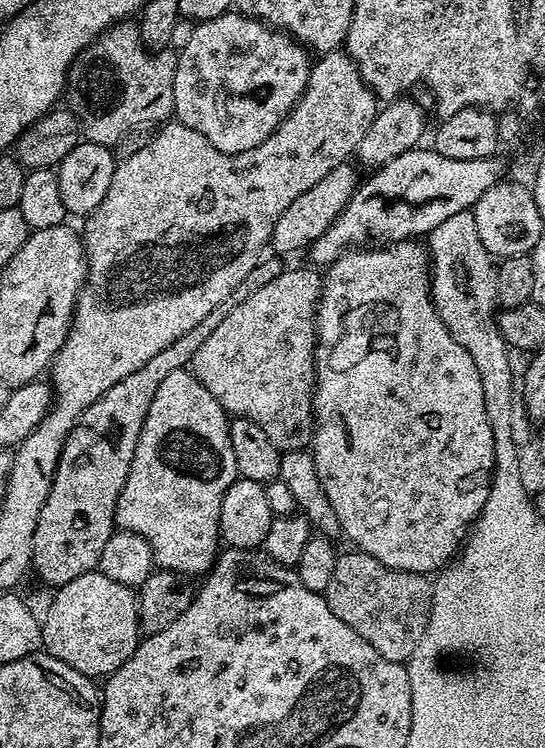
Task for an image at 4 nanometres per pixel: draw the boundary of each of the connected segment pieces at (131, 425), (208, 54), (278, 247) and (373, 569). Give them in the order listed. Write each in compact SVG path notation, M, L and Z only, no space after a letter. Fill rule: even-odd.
M278 256L263 257L259 266L250 270L245 281L237 285L216 309L210 310L187 334L182 334L178 342L170 342L166 350L154 354L142 370L134 370L134 374L110 386L110 390L106 390L106 394L102 394L102 398L98 398L98 402L78 418L64 439L50 494L46 494L46 502L42 502L42 514L38 514L38 526L34 530L30 568L42 583L49 584L49 589L55 590L66 582L74 582L74 578L93 571L99 565L102 550L106 550L106 542L110 542L114 531L118 498L122 494L122 486L126 486L134 446L138 444L138 434L142 434L142 422L146 418L146 410L150 410L154 390L158 390L166 374L191 365L202 343L210 338L211 331L235 306L240 306L255 291L262 290L284 272L286 266L281 260Z
M229 10L223 12L218 18L201 20L193 28L196 29L189 34L188 41L184 44L184 49L179 49L176 57L176 73L174 74L175 119L181 124L190 126L190 130L198 130L198 134L205 136L215 148L222 150L226 154L238 154L242 150L250 150L254 146L258 146L258 142L266 142L266 138L270 138L270 134L274 134L276 127L287 118L292 107L300 101L300 95L306 90L308 76L312 73L313 65L313 61L311 59L308 60L308 56L310 57L309 49L293 40L287 32L273 28L262 20L256 20L253 16L245 16L239 10Z
M348 162L339 164L334 170L330 170L330 174L326 174L326 178L320 179L315 186L310 186L306 194L294 198L294 202L286 206L282 218L274 222L270 245L273 253L285 254L284 252L300 251L303 253L312 247L315 240L322 238L322 234L326 234L328 227L340 217L342 210L350 202L353 192L358 187L356 172L350 165L351 163Z
M351 550L337 555L334 574L330 577L330 586L322 593L325 602L382 658L390 658L390 662L404 664L418 650L418 642L422 642L422 634L426 634L426 626L430 622L432 609L432 593L434 584L423 572L403 572L394 570L378 558L359 550Z

